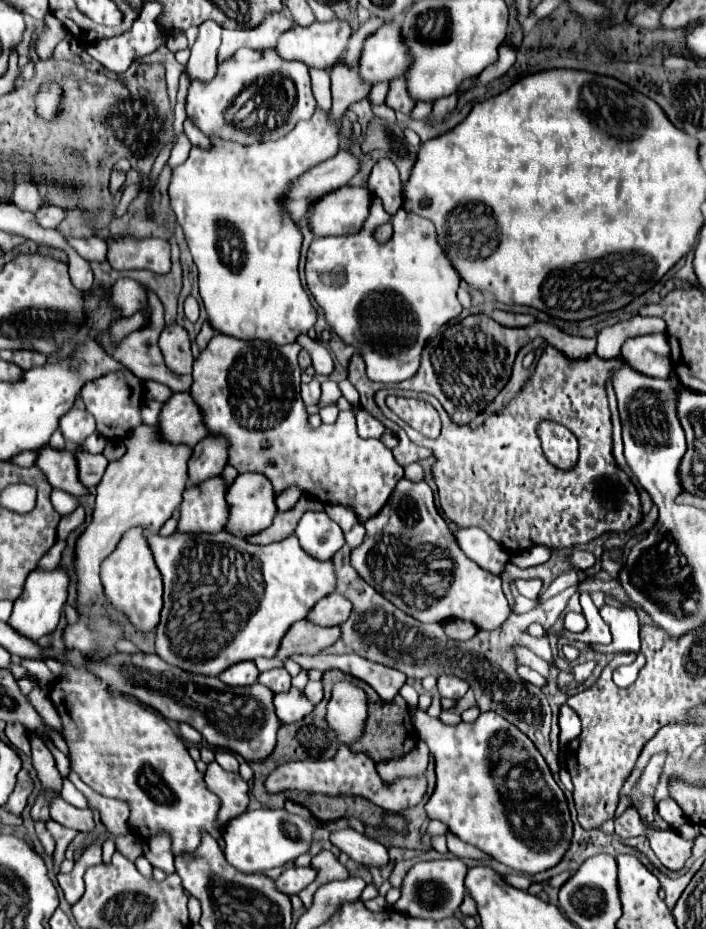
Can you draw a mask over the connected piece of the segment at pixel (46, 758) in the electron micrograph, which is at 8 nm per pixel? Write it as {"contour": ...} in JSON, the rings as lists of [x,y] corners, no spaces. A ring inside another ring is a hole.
{"contour":[[[31,736],[31,758],[33,758],[33,768],[37,770],[37,776],[41,780],[41,792],[51,790],[51,792],[61,792],[61,774],[55,766],[55,760],[47,746],[43,744],[41,738]]]}

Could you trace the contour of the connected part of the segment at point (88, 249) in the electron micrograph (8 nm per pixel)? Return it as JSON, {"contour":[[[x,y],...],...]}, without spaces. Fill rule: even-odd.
{"contour":[[[96,235],[82,239],[67,238],[67,242],[86,260],[101,262],[107,258],[107,243]]]}

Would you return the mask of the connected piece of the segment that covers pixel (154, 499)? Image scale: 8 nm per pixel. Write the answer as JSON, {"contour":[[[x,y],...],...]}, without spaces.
{"contour":[[[141,426],[133,432],[129,432],[129,436],[123,440],[123,444],[127,446],[127,452],[115,460],[109,462],[101,484],[97,486],[97,496],[95,496],[95,506],[93,506],[93,516],[91,516],[91,524],[87,526],[87,530],[81,534],[79,542],[77,542],[77,574],[79,574],[79,614],[81,620],[75,626],[67,626],[65,630],[65,646],[67,648],[77,648],[81,654],[85,656],[111,656],[115,650],[115,642],[121,638],[121,630],[119,626],[113,626],[103,610],[105,594],[101,588],[101,580],[99,580],[99,566],[101,562],[115,550],[119,538],[131,530],[131,528],[141,528],[145,532],[159,532],[161,526],[171,518],[171,514],[179,508],[181,504],[181,494],[187,486],[189,474],[187,474],[187,462],[193,454],[191,446],[185,444],[171,444],[167,440],[161,438],[159,428],[157,426]]]}

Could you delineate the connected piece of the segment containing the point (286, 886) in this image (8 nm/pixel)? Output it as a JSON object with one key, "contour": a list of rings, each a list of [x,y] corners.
{"contour":[[[291,866],[281,872],[281,876],[275,880],[275,886],[277,886],[277,890],[285,892],[287,896],[293,896],[293,894],[299,894],[313,880],[315,880],[315,870],[311,866],[309,868]]]}

